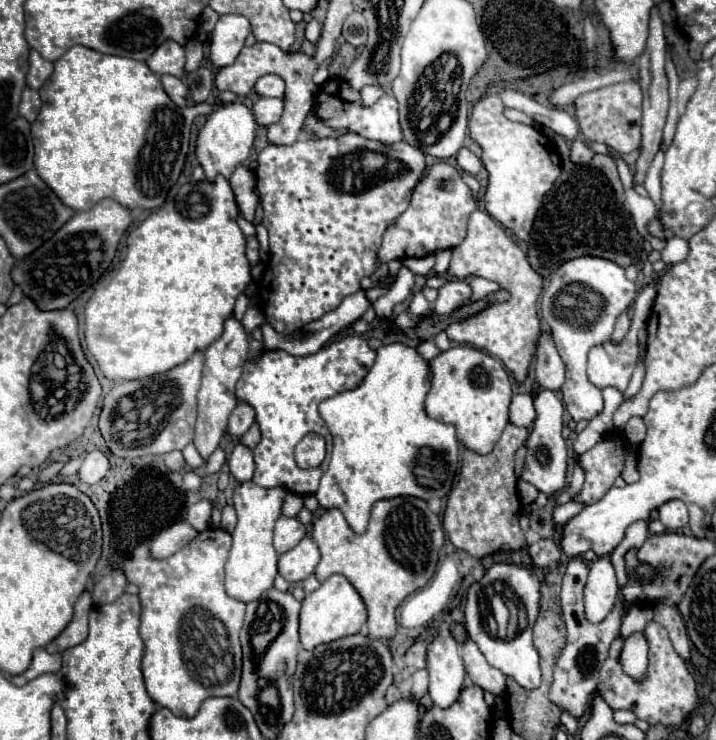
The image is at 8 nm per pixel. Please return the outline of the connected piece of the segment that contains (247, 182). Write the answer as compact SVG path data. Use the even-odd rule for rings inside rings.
M236 167L232 177L230 177L230 185L232 191L236 195L236 203L240 207L242 217L252 222L256 215L256 207L260 203L258 195L256 195L256 177L248 167Z

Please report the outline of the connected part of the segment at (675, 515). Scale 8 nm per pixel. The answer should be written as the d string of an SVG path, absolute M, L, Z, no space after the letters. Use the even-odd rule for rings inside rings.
M680 499L666 501L664 505L660 505L658 513L660 513L660 521L672 531L688 525L688 509L686 509L686 503Z

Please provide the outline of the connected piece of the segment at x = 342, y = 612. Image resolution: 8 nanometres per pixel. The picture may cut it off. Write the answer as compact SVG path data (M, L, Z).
M344 575L328 577L316 591L308 593L302 601L300 611L300 643L304 649L314 649L320 643L336 641L346 635L354 635L366 623L368 613L362 597L352 587L352 583Z

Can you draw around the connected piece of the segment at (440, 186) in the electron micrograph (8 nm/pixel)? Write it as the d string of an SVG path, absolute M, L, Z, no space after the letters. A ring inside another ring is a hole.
M434 163L426 175L420 179L420 183L416 185L414 189L414 195L412 195L412 201L410 201L410 207L396 219L396 225L390 225L384 233L384 239L382 239L382 247L378 251L378 263L388 263L392 259L406 259L406 257L424 257L424 255L430 255L430 253L436 253L440 249L436 247L456 247L460 245L460 241L464 241L464 233L466 233L466 221L468 221L468 215L476 209L476 199L472 195L472 191L468 189L466 183L462 183L462 177L460 173L450 165L450 163Z

